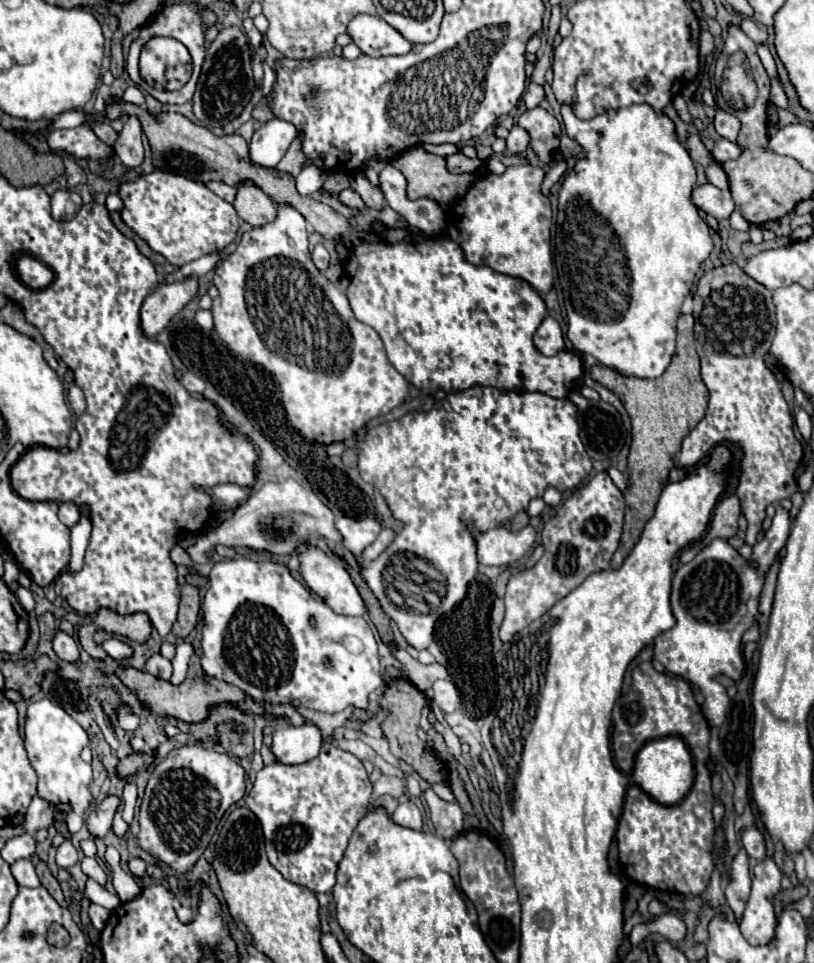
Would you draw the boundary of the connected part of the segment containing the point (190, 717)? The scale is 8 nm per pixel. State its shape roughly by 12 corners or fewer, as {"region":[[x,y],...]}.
{"region":[[199,657],[181,685],[137,669],[121,681],[153,713],[195,723],[209,705],[231,701],[263,713],[241,689],[205,675]]}

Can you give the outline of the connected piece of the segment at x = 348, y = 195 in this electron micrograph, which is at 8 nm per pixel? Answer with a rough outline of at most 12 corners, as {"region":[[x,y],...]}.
{"region":[[345,189],[339,201],[347,207],[365,209],[363,199],[353,189]]}

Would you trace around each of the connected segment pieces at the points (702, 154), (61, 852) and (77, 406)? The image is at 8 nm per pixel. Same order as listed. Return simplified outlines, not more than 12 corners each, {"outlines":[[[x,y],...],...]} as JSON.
{"outlines":[[[689,135],[683,145],[691,159],[703,167],[715,163],[709,149],[697,135]],[[71,841],[57,849],[57,865],[69,869],[77,861],[77,849]],[[73,385],[69,389],[69,403],[79,417],[85,411],[85,395]]]}

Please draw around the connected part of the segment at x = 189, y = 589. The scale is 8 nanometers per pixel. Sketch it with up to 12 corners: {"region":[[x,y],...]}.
{"region":[[181,587],[177,623],[197,623],[199,589]]}

